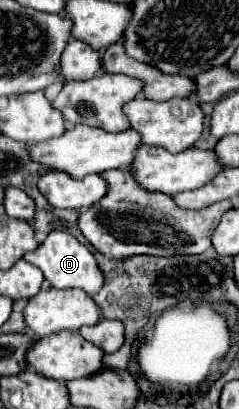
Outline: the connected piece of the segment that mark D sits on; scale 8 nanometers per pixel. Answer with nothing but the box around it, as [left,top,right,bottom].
[23,230,103,296]

